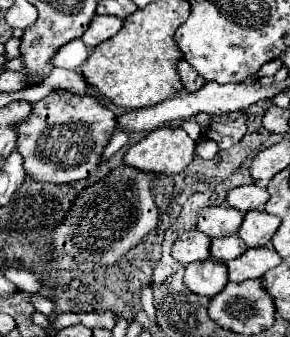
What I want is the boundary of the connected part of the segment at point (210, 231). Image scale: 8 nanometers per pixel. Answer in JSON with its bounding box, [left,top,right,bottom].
[197,206,243,238]

